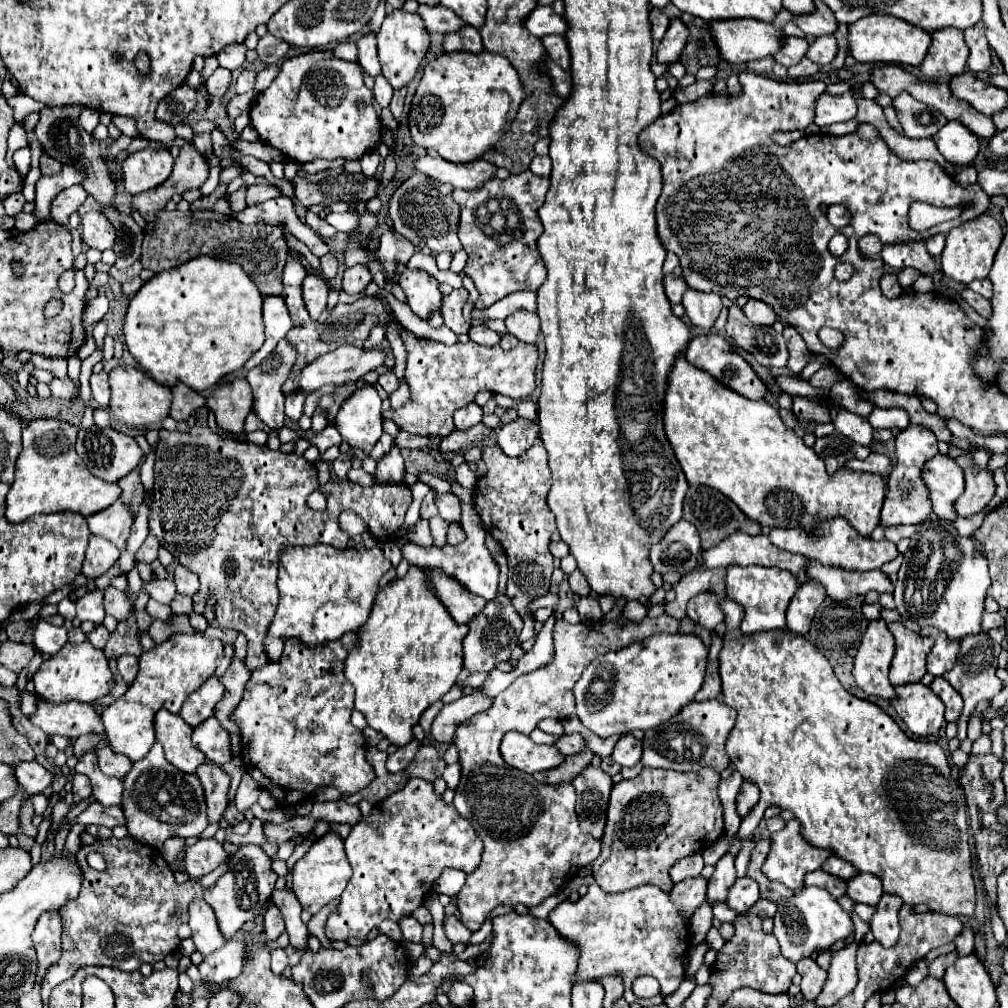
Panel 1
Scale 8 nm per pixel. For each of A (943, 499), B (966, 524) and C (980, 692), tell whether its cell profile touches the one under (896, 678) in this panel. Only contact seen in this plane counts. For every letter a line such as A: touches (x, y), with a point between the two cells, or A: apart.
A: apart
B: apart
C: apart

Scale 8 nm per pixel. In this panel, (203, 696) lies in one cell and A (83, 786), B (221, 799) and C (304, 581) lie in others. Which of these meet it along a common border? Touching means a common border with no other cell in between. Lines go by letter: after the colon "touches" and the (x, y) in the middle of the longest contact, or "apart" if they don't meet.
A: apart
B: apart
C: apart

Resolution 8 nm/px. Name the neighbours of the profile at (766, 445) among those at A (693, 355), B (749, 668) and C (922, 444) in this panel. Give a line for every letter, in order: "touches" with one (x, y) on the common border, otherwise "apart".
A: touches (718, 380)
B: apart
C: touches (883, 503)

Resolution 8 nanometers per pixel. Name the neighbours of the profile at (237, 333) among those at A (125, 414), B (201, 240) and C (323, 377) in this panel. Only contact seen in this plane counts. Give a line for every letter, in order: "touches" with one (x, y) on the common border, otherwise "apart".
A: touches (152, 377)
B: touches (218, 259)
C: apart

